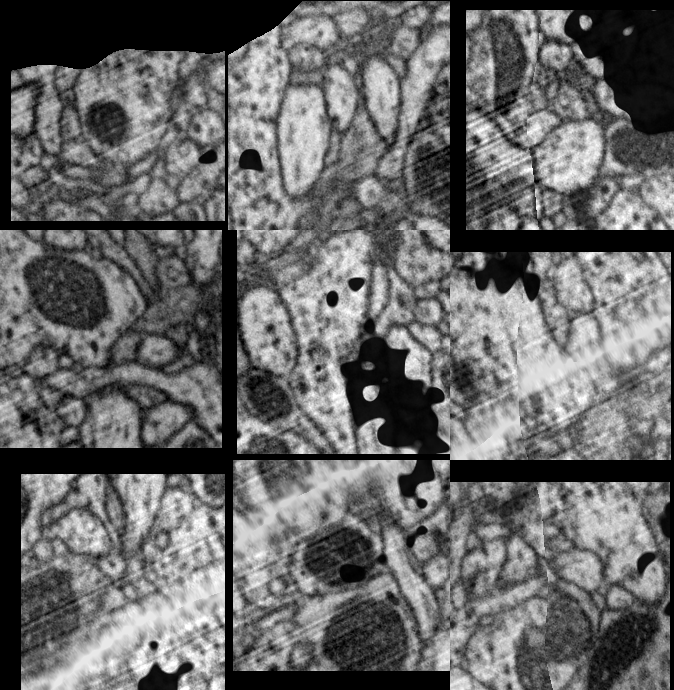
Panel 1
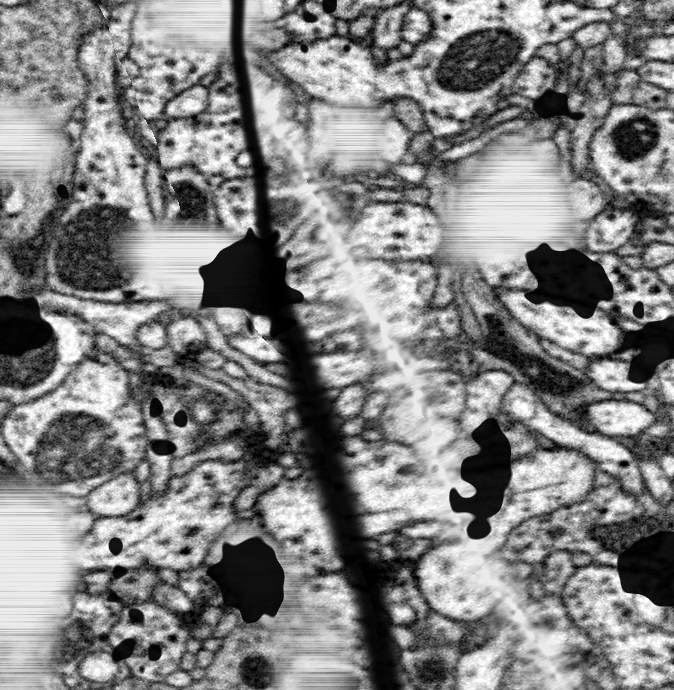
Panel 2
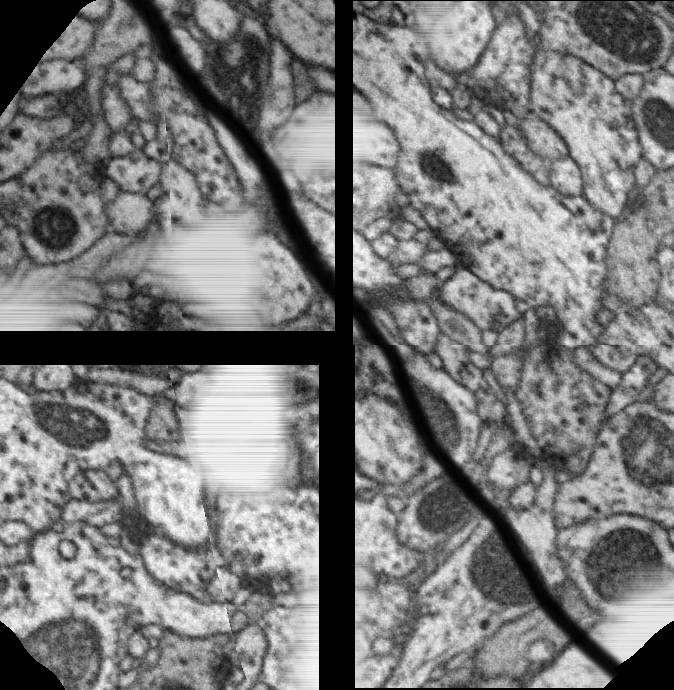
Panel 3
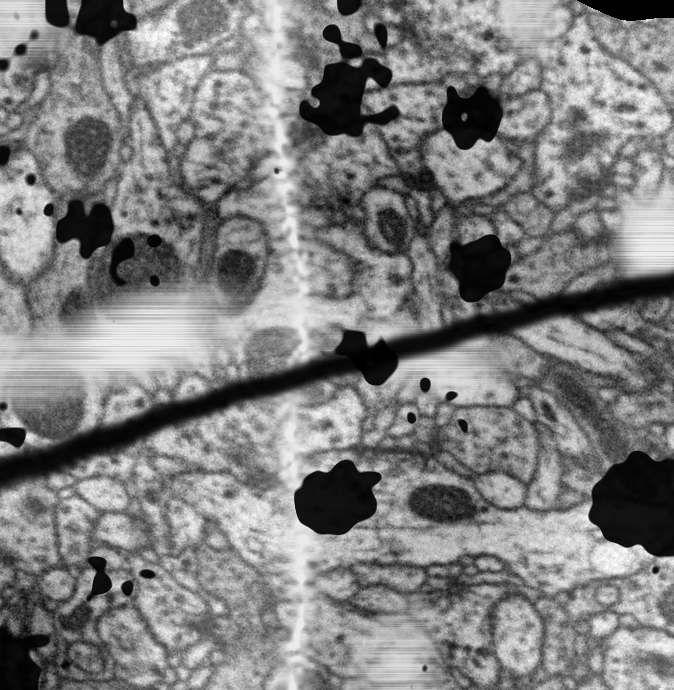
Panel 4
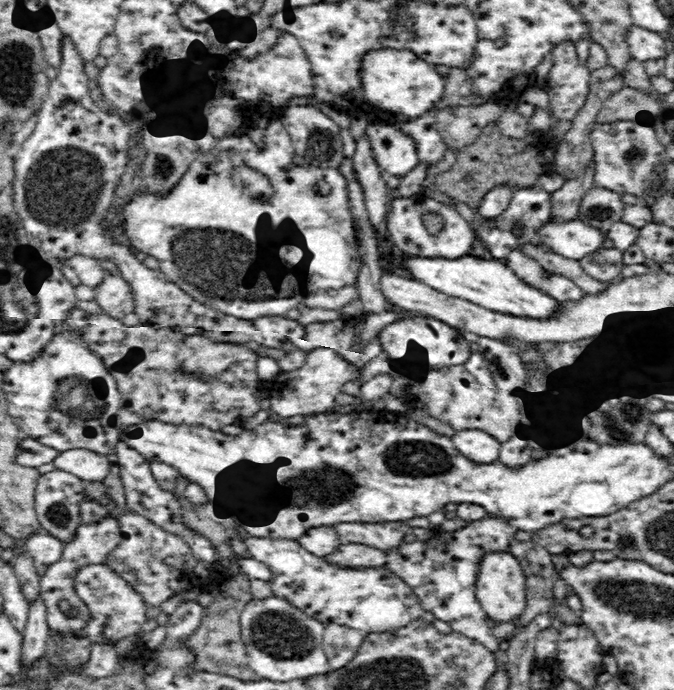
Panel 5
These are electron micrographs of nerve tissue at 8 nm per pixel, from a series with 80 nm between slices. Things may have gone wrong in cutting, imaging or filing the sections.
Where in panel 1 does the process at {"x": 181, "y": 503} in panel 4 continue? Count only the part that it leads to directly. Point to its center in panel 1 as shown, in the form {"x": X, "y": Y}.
{"x": 601, "y": 508}

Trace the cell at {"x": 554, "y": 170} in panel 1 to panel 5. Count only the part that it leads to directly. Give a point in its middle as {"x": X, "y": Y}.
{"x": 501, "y": 587}

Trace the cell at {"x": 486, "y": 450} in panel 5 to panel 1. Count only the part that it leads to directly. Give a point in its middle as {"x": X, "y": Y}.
{"x": 444, "y": 231}

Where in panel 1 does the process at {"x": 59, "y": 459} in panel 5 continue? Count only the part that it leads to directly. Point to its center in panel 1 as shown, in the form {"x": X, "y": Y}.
{"x": 583, "y": 566}

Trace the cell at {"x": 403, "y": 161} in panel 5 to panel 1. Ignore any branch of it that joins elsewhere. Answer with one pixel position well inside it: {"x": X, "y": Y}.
{"x": 155, "y": 350}

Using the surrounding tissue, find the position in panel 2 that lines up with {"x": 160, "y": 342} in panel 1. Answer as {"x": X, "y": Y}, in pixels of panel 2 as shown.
{"x": 402, "y": 138}

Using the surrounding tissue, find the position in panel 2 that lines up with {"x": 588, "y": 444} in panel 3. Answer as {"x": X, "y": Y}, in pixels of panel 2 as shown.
{"x": 142, "y": 409}

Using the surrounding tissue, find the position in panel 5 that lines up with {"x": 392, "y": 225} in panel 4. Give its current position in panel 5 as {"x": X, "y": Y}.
{"x": 320, "y": 140}

